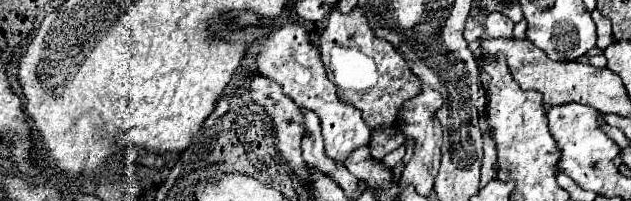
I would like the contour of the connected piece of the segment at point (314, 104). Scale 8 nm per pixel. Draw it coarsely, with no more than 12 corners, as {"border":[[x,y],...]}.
{"border":[[299,24],[269,30],[265,78],[319,116],[325,154],[343,164],[369,144],[359,110],[339,102]]}

